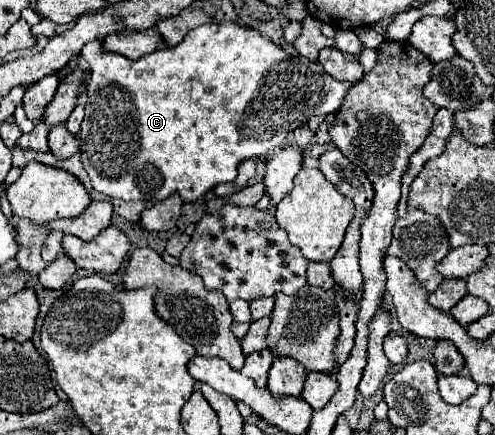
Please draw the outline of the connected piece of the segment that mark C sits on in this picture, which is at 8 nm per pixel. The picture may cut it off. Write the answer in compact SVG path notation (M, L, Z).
M221 22L221 24L203 24L195 30L191 30L181 44L177 44L175 48L161 48L153 54L141 56L137 60L129 60L121 54L109 54L109 52L101 52L101 44L97 40L93 40L93 44L85 44L83 54L89 62L89 82L87 82L87 104L85 104L85 120L81 124L81 132L79 132L79 140L81 140L81 160L91 176L91 184L97 192L103 192L111 198L121 198L121 200L165 200L169 194L177 192L185 202L193 202L197 198L201 198L207 190L211 190L213 186L221 184L221 182L233 182L237 178L237 166L239 162L247 160L247 158L257 158L267 154L269 150L275 150L277 146L281 146L287 138L289 132L293 132L295 128L307 124L313 116L317 114L329 114L329 112L337 112L337 108L341 108L343 98L347 96L351 84L333 80L333 76L329 76L319 62L311 62L305 60L303 56L289 56L281 46L277 46L273 40L261 36L257 30L253 28L243 28L237 22Z

